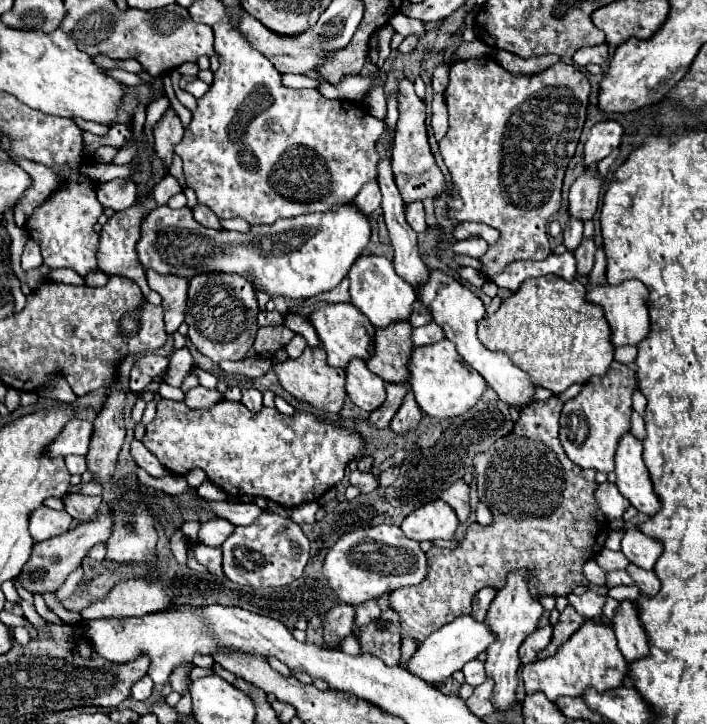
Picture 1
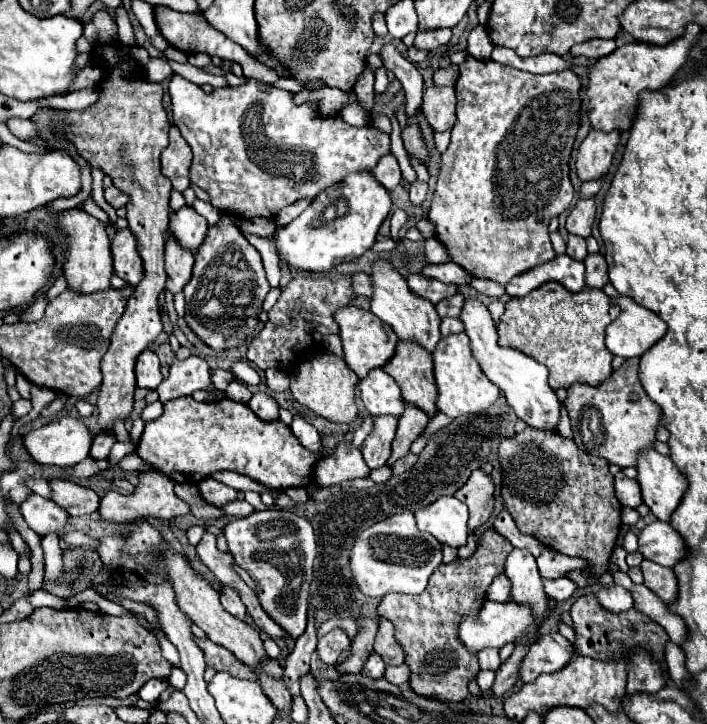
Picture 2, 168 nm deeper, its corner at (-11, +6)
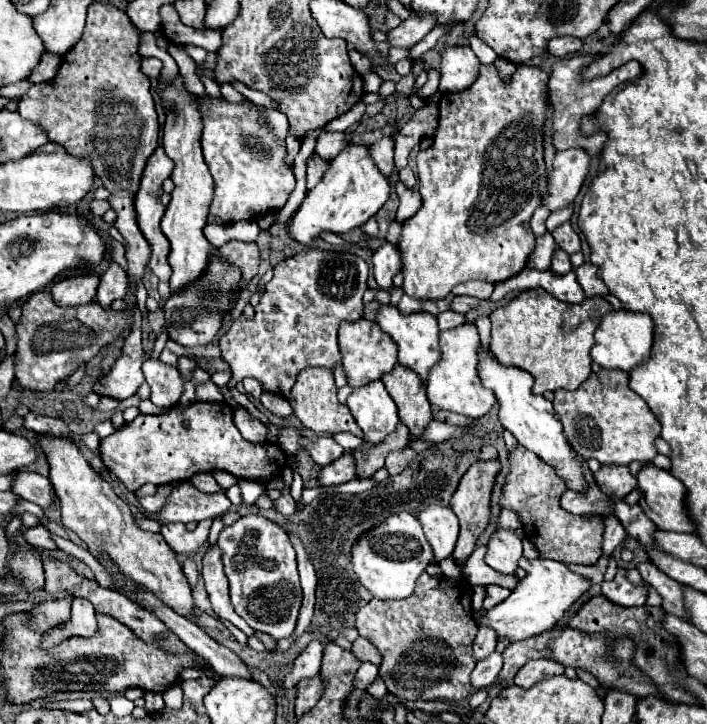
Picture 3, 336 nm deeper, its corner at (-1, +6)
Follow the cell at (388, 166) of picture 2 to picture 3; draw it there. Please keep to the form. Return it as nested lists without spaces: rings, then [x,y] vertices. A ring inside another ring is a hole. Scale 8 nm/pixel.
[[[382,138],[382,140],[376,140],[370,148],[370,158],[374,160],[376,168],[388,178],[392,174],[392,168],[394,168],[394,142],[390,138]]]

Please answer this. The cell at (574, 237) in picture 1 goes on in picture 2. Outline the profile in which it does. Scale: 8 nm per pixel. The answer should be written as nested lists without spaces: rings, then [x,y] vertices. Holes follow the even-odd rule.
[[[570,236],[568,238],[568,250],[566,250],[568,256],[572,256],[574,260],[584,260],[588,256],[586,252],[586,240],[582,240],[580,236]]]

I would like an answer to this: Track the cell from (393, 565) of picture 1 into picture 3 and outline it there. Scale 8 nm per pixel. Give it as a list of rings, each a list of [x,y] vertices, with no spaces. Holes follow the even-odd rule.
[[[398,512],[386,518],[380,526],[368,530],[352,546],[352,568],[360,584],[380,600],[402,600],[414,592],[418,576],[432,560],[432,548],[424,536],[422,526],[410,512]]]

